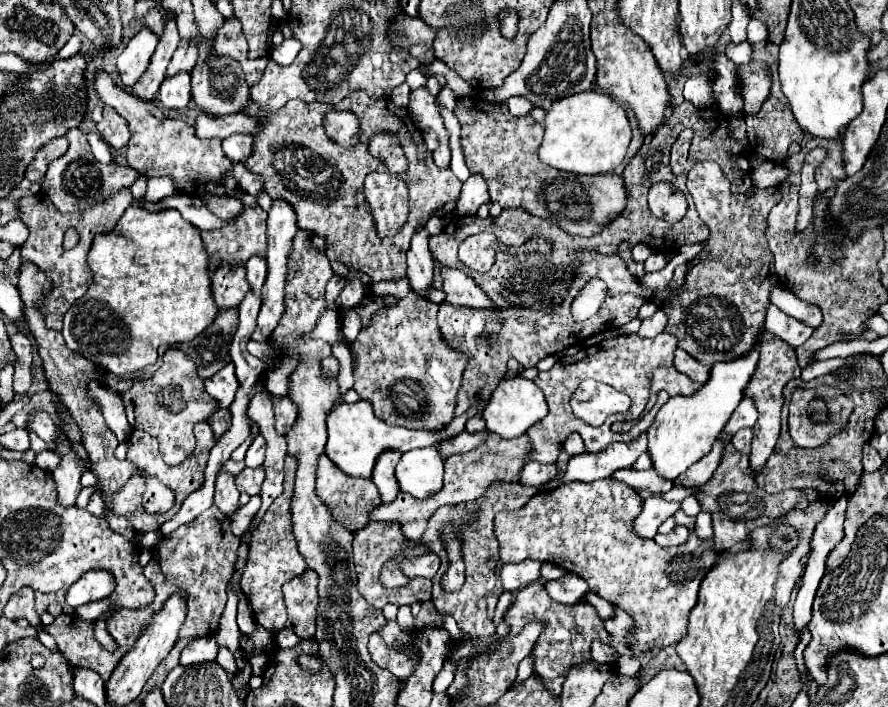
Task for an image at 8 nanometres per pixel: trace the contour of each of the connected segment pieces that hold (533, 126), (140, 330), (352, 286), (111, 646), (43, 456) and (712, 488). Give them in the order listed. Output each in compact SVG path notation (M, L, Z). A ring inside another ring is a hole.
M476 96L458 98L454 114L462 126L460 146L466 166L472 174L484 174L490 202L498 202L502 208L524 208L576 236L594 236L608 220L614 220L624 210L626 190L622 176L614 172L574 176L540 162L538 146L544 128L532 116L512 116L506 102L488 102Z
M132 204L112 234L96 236L88 252L88 266L94 272L94 282L88 292L66 312L62 334L70 350L80 352L84 358L116 376L154 364L162 344L194 340L214 322L218 314L218 306L212 298L208 252L200 238L200 230L184 220L178 210L148 212L142 206ZM88 300L96 300L104 306L82 306Z
M350 280L340 294L340 306L346 310L354 308L364 298L364 290L366 290L366 286L360 280Z
M96 620L94 636L96 636L96 640L98 640L104 648L108 648L110 652L112 652L112 650L116 650L116 640L114 640L114 638L110 636L110 632L106 630L106 622L104 622L104 620Z
M40 452L36 458L36 466L42 466L44 470L52 472L60 462L60 456L56 452Z
M732 444L724 450L722 464L716 468L714 476L700 486L700 492L696 498L702 504L702 510L712 512L714 518L714 548L716 552L726 552L730 550L736 542L750 542L750 532L776 524L778 518L786 516L790 510L806 508L810 502L802 490L784 490L780 494L768 494L762 488L758 488L754 480L754 472L750 470L750 460L748 456L732 450Z

